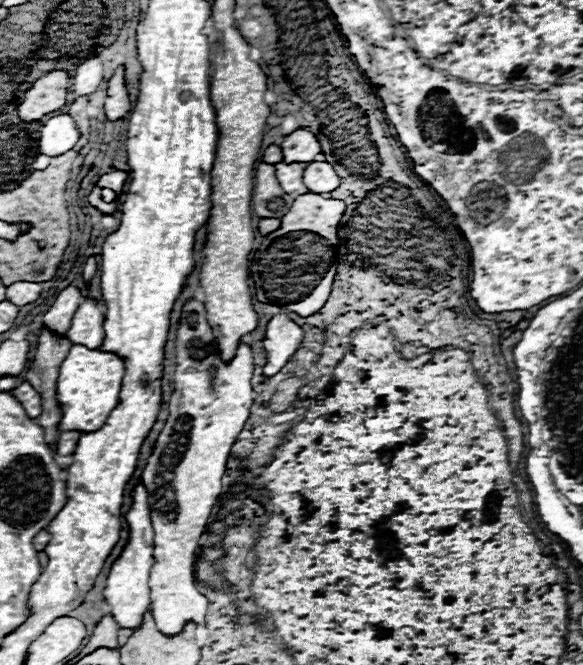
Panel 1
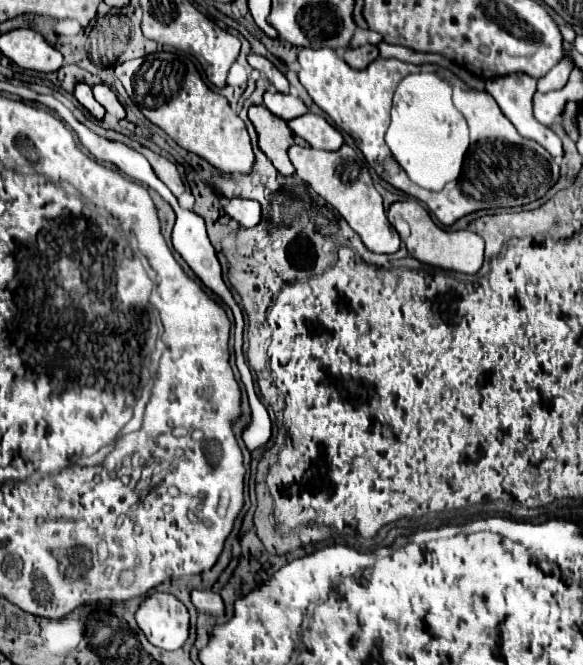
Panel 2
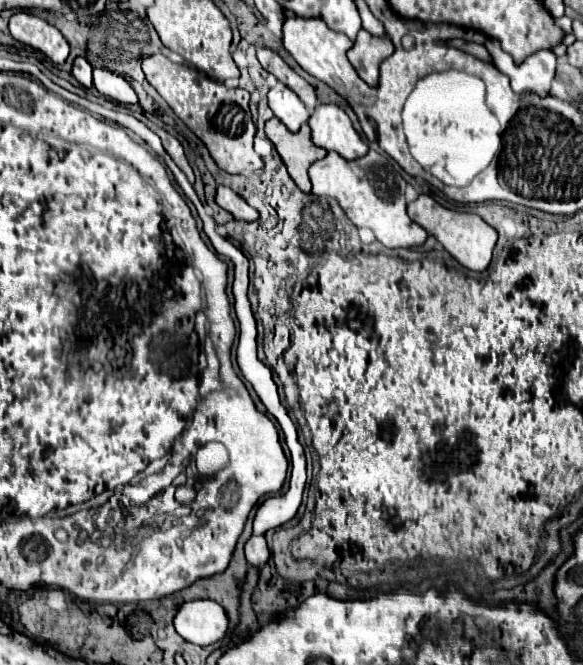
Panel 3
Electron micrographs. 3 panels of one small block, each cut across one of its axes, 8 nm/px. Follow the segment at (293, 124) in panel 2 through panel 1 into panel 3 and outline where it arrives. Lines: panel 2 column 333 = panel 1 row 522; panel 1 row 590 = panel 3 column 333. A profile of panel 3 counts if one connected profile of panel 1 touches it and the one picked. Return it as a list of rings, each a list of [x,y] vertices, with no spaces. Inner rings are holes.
[[[318,104],[310,116],[312,142],[320,148],[334,150],[346,160],[366,156],[368,144],[352,126],[348,114],[338,104]]]

